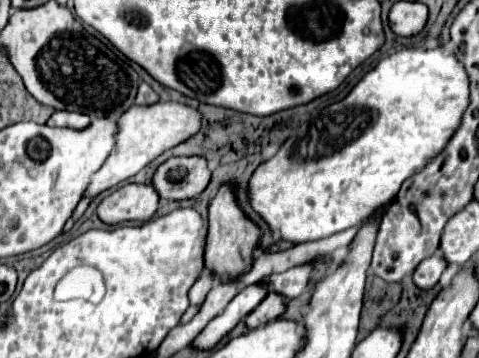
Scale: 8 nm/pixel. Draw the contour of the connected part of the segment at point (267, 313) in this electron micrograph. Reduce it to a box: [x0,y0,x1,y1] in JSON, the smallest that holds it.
[246,293,284,329]

